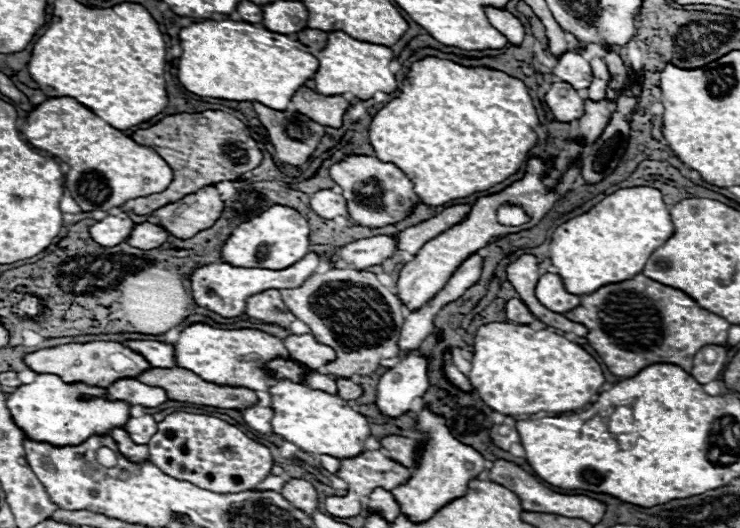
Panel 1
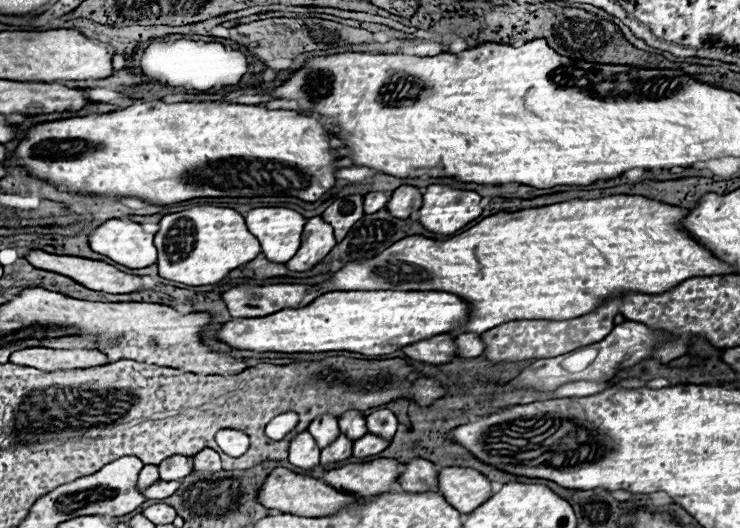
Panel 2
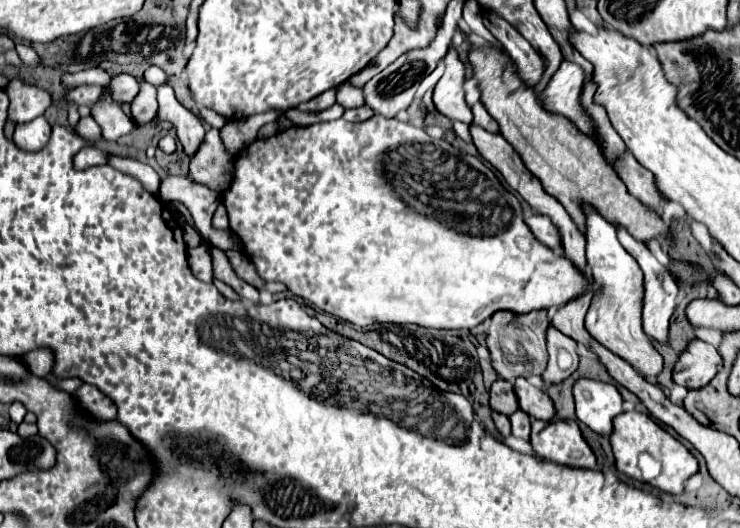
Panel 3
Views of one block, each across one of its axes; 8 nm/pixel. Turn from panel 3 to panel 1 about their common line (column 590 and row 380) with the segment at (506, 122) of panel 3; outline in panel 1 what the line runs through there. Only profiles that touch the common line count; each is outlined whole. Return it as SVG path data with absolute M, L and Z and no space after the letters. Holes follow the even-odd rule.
M150 368L138 376L144 384L156 384L160 388L166 388L166 394L170 400L176 402L192 402L192 404L204 404L204 406L216 406L216 408L230 408L230 410L244 410L258 402L258 396L254 390L248 388L232 388L232 386L218 386L214 382L206 382L200 376L196 376L190 370L182 368Z

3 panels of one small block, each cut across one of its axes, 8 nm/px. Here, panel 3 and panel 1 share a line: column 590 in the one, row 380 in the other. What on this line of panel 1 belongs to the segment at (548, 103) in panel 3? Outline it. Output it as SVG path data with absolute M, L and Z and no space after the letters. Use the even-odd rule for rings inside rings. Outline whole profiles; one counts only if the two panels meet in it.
M124 378L114 382L108 388L110 400L126 400L128 404L140 404L146 408L156 408L168 400L166 390L150 384L142 384L132 378Z

